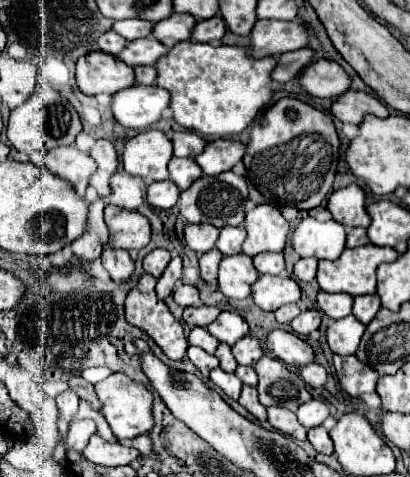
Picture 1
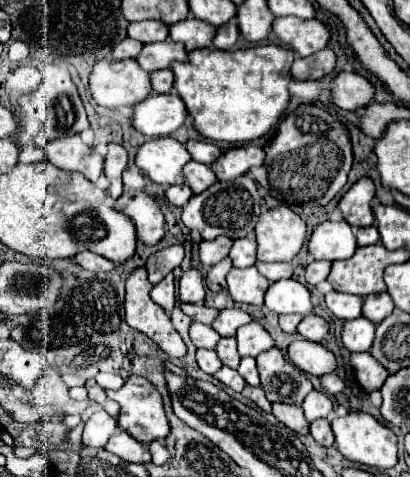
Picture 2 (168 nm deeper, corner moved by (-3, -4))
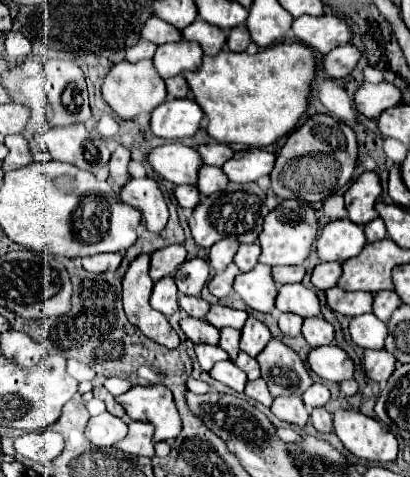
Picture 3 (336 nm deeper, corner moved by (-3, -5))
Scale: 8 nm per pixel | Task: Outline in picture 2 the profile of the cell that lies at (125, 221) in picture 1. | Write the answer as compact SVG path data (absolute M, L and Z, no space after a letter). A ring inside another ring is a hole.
M125 190L121 198L117 198L115 208L123 214L127 214L135 228L139 240L153 246L157 244L165 234L165 216L159 210L159 204L153 196L149 196L143 190Z

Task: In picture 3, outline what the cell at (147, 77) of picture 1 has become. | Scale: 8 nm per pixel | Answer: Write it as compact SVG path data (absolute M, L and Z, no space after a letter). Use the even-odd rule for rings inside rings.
M175 75L175 77L165 79L165 85L167 85L169 97L187 97L189 95L189 87L187 87L187 81L183 75Z

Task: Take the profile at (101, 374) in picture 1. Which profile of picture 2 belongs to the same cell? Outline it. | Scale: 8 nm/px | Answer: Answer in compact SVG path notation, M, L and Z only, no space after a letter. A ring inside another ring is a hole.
M99 374L97 376L97 382L99 382L99 386L113 388L113 390L117 390L117 388L123 386L123 380L119 376L115 376L115 374Z

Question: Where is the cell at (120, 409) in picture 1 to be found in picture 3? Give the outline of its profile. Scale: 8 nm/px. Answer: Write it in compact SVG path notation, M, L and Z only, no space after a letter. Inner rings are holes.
M163 385L131 387L127 393L115 397L133 421L147 421L155 427L153 441L175 439L181 431L181 419L175 409L171 391Z

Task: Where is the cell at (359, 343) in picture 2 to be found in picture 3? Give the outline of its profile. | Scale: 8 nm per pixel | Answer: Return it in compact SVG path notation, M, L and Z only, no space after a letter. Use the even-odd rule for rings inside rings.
M365 313L361 317L351 319L349 333L351 333L353 343L363 349L383 349L387 325L379 321L373 313Z

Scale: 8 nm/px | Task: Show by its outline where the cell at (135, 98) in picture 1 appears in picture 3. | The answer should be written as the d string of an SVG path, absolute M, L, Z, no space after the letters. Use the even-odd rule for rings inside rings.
M167 99L151 113L151 133L163 139L191 137L199 129L203 111L191 99Z

